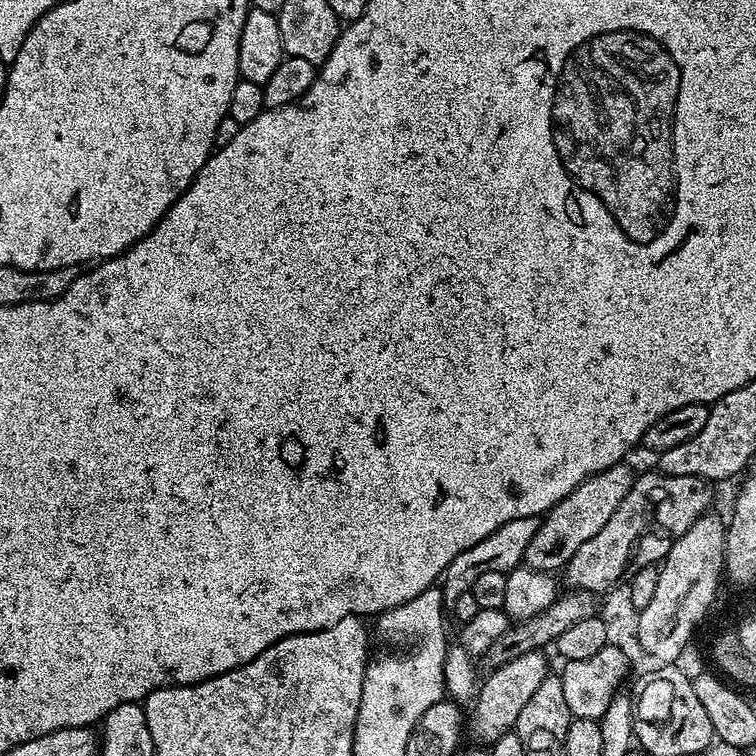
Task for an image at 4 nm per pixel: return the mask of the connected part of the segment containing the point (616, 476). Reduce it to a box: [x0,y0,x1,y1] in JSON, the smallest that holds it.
[523,462,634,574]

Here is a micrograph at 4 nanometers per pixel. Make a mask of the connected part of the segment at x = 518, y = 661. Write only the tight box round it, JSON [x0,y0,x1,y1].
[472,650,550,746]

